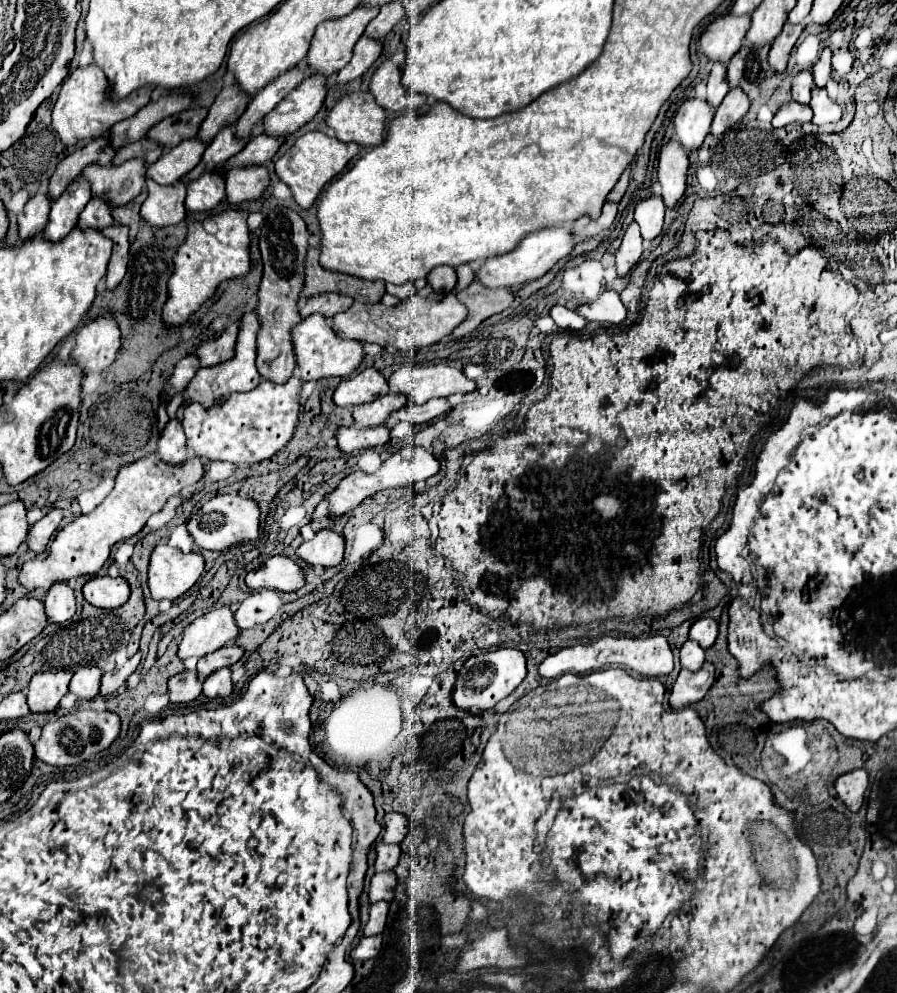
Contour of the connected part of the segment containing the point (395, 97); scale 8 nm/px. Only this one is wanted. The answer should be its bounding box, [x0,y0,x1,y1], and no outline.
[369,59,427,113]

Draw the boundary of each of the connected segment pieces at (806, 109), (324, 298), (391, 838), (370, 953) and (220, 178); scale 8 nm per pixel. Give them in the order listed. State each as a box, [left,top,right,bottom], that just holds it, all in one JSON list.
[[773,101,813,127],[299,293,353,317],[383,813,409,843],[351,935,381,959],[185,171,225,213]]

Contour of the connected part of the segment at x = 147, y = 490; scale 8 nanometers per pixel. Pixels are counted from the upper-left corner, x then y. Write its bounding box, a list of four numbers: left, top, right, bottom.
[19,453,203,589]

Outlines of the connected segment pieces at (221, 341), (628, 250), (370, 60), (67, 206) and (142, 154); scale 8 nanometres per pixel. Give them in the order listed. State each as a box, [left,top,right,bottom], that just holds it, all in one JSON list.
[[195,323,239,367],[615,223,641,277],[337,35,381,85],[43,177,91,241],[113,137,163,165]]

